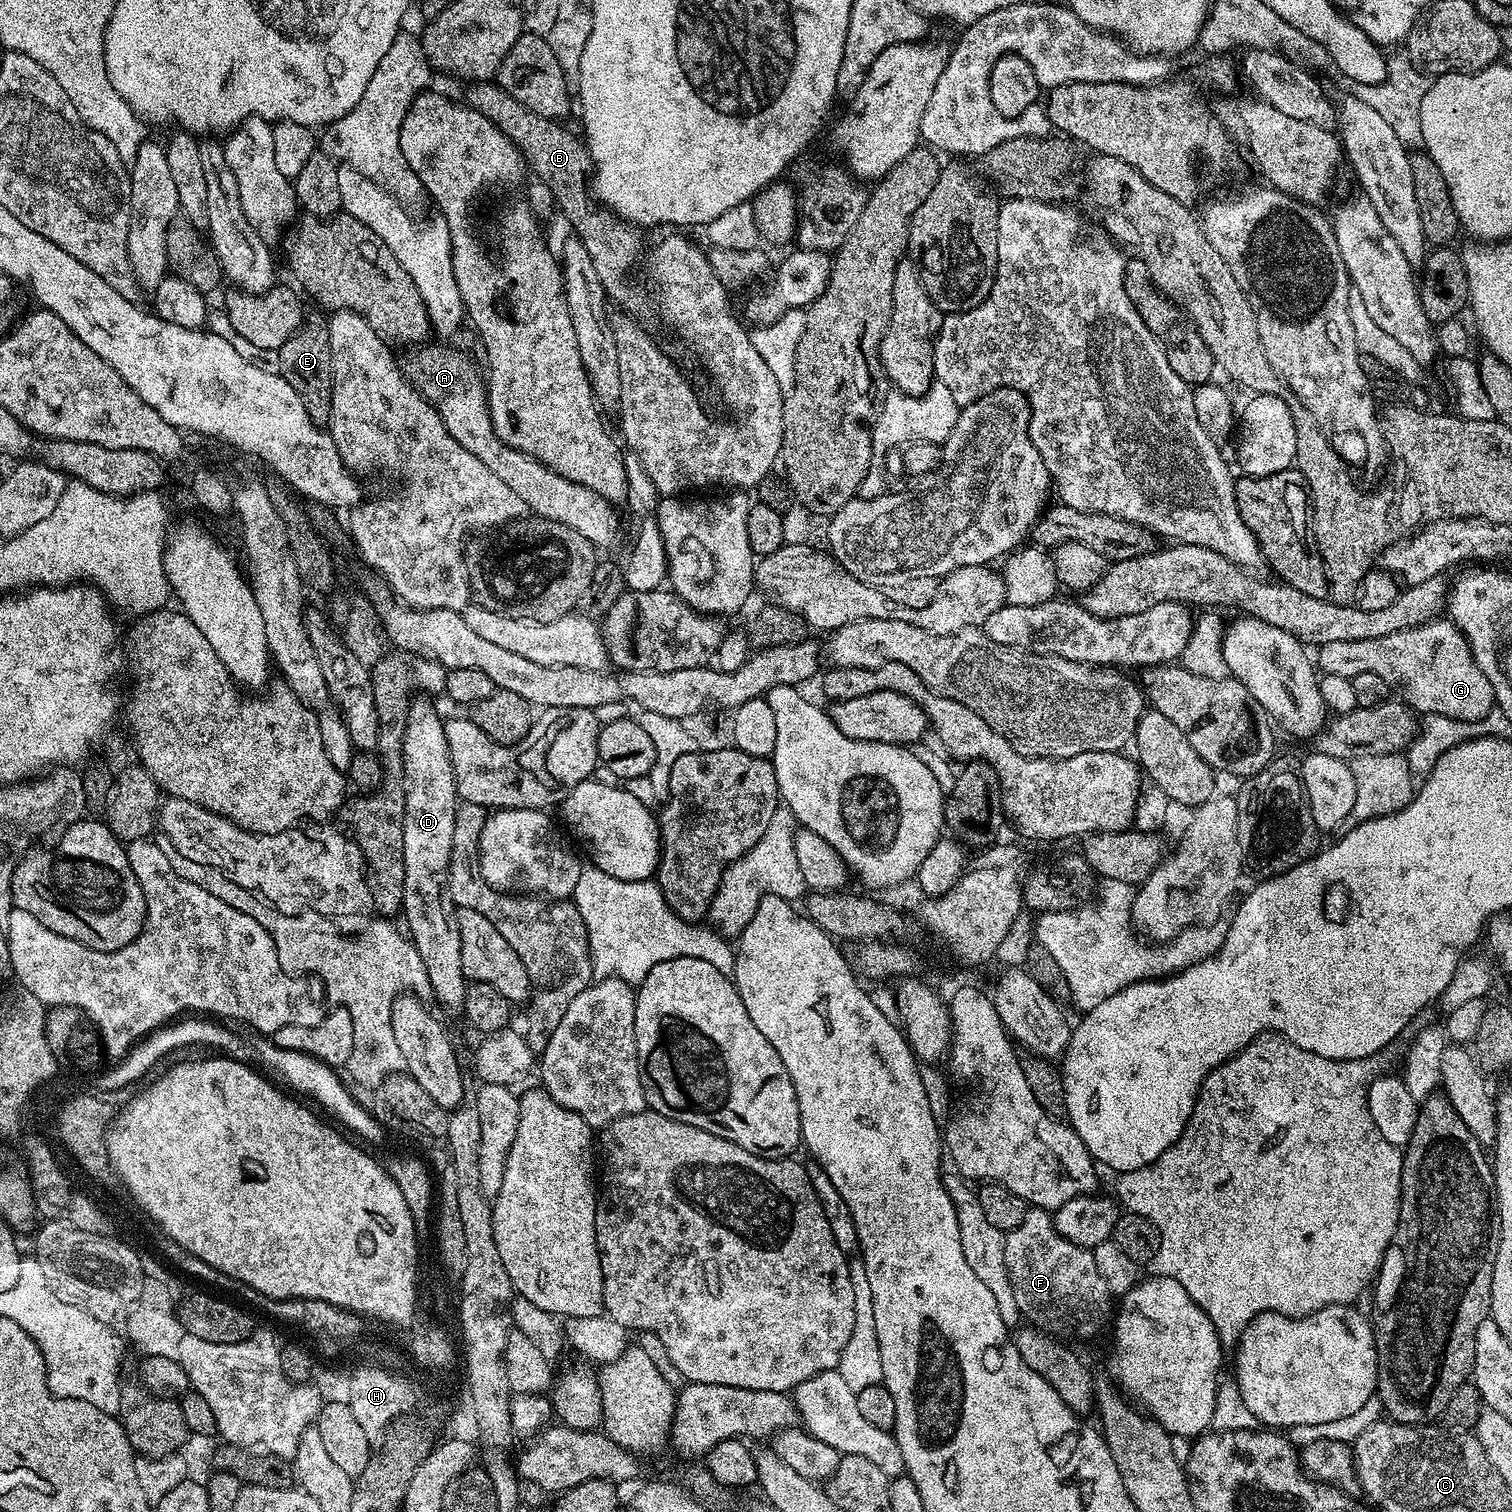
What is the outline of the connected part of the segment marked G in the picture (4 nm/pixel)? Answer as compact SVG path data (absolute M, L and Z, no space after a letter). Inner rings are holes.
M1437 618L1417 628L1407 628L1386 638L1366 638L1362 642L1326 642L1319 645L1318 668L1323 674L1347 677L1378 674L1393 688L1400 688L1409 708L1420 714L1445 716L1451 720L1480 720L1494 711L1496 696L1490 678L1472 657L1464 633L1448 618Z

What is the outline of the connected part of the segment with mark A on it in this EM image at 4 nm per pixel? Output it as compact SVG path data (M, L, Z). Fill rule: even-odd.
M420 346L401 359L401 372L424 399L434 405L443 418L447 432L464 450L469 450L495 474L539 519L561 522L586 537L592 546L603 551L614 547L620 538L620 518L611 501L596 491L562 478L529 455L506 446L494 434L488 408L487 385L483 373L462 352L442 346Z

